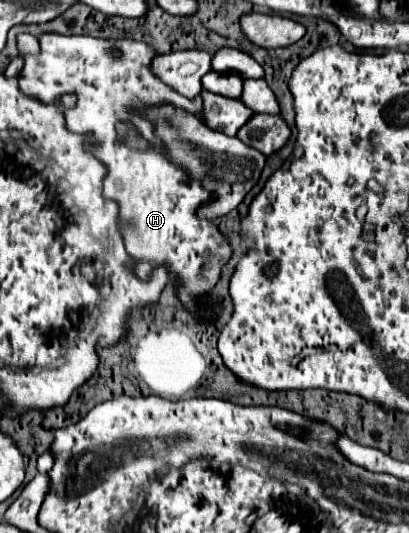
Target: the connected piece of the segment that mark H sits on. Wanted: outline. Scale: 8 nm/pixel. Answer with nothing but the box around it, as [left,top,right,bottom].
[19,32,233,322]

